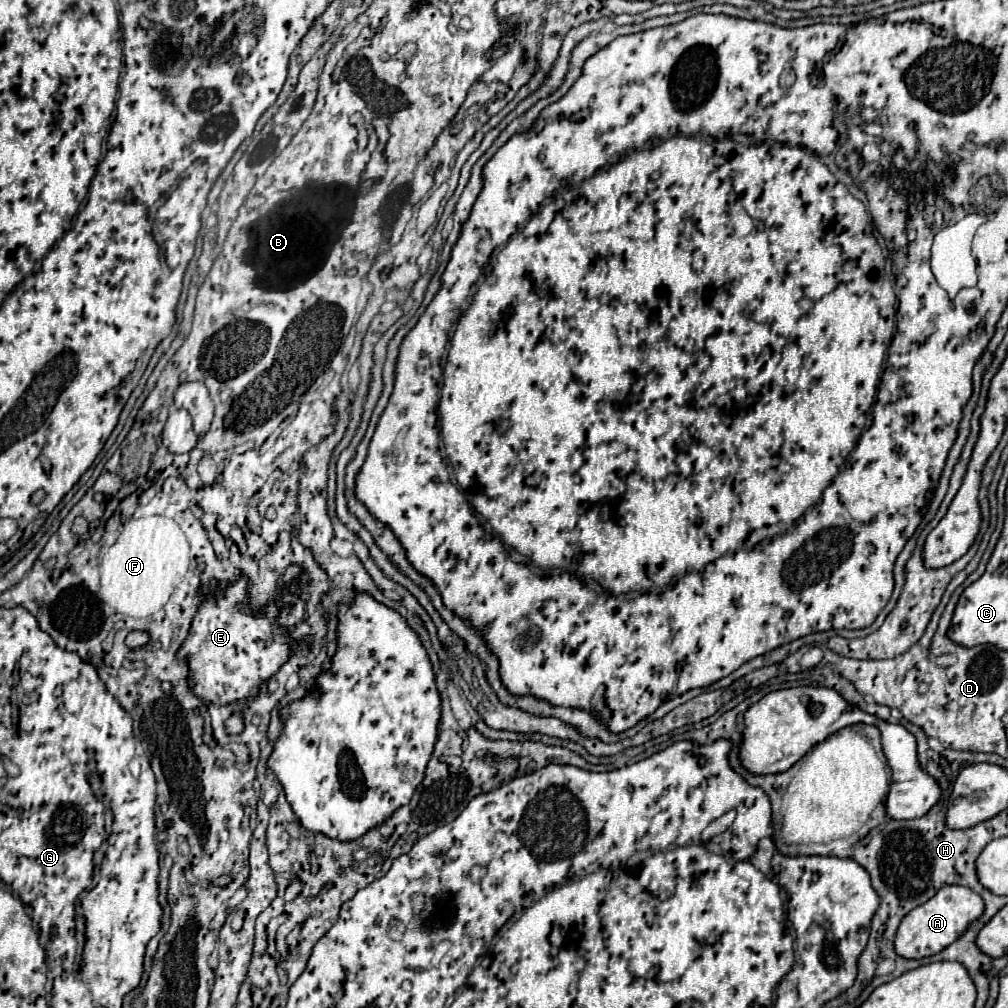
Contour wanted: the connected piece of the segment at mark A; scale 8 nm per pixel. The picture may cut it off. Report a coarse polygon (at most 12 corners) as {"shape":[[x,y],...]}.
{"shape":[[958,884],[904,916],[902,958],[928,958],[982,916],[980,894]]}

